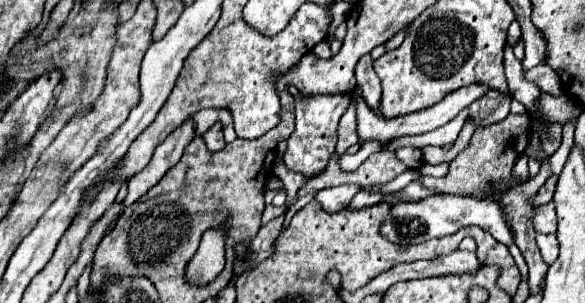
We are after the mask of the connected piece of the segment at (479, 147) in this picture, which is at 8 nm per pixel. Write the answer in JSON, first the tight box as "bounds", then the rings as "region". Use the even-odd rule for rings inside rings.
{"bounds":[420,113,530,197],"region":[[[522,113],[522,115],[509,114],[504,121],[494,123],[490,127],[478,129],[470,141],[470,145],[466,147],[466,151],[462,151],[448,169],[448,175],[442,179],[436,177],[420,177],[420,181],[434,191],[440,193],[454,193],[454,195],[464,195],[468,197],[470,193],[484,189],[488,183],[492,181],[500,181],[500,179],[508,179],[512,175],[512,167],[514,161],[518,161],[524,155],[524,149],[528,145],[530,139],[530,115]]]}

